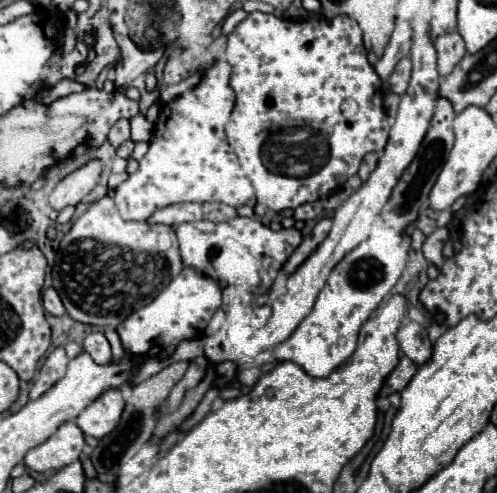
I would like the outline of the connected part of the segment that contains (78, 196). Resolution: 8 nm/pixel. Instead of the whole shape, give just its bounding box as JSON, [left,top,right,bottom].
[48,160,102,212]

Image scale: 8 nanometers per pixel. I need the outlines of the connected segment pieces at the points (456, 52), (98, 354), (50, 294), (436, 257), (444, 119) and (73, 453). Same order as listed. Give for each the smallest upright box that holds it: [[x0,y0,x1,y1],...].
[[434,32,466,78],[84,332,112,366],[42,288,66,316],[422,228,448,268],[380,98,456,230],[24,422,84,472]]

